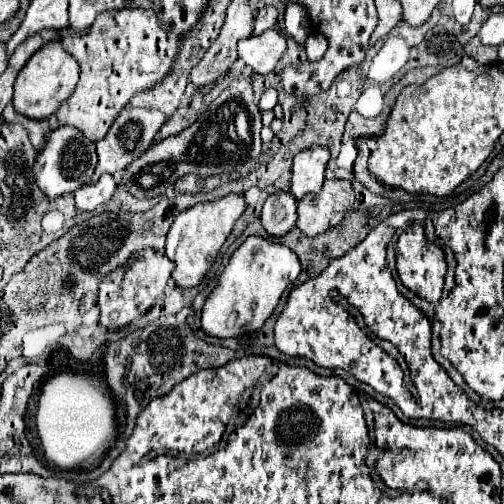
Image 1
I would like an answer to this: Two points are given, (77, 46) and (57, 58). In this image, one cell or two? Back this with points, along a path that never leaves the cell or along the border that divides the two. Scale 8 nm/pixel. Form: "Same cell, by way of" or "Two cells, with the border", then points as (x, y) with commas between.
Two cells, with the border (56, 114), (60, 106), (70, 98), (71, 93), (74, 93), (80, 75), (79, 64), (73, 56), (70, 56), (70, 53), (65, 51), (61, 43)

